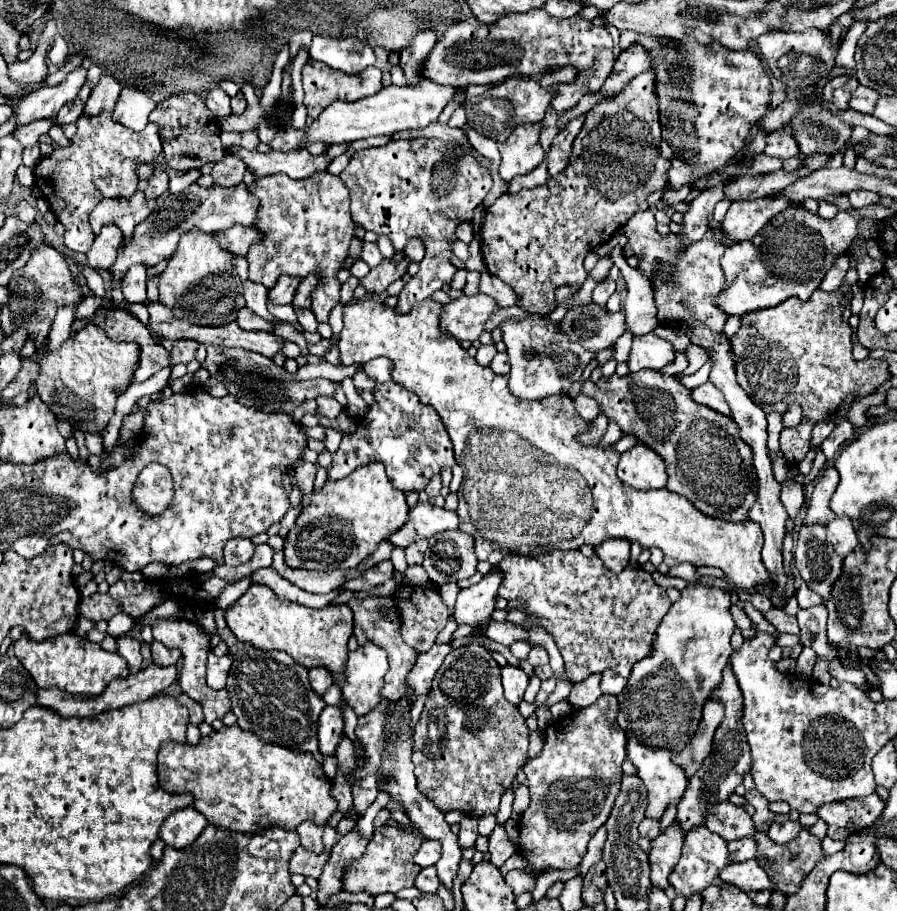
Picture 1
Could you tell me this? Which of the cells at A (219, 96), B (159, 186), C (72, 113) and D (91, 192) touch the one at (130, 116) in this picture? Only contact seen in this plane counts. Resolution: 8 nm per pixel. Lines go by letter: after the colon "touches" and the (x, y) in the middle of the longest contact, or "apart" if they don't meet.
A: apart
B: apart
C: apart
D: touches (125, 125)

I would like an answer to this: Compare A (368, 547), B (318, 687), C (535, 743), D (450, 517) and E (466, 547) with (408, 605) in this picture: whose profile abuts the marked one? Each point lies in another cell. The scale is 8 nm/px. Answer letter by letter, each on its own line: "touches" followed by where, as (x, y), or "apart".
A: apart
B: apart
C: apart
D: apart
E: touches (434, 583)

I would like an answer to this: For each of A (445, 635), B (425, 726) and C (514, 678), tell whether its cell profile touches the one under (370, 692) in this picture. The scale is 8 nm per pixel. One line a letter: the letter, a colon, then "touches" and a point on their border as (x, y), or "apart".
A: apart
B: apart
C: apart

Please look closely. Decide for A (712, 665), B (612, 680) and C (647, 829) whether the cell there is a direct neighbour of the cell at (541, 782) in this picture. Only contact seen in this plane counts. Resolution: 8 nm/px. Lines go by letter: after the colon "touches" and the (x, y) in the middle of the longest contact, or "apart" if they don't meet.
A: touches (620, 727)
B: touches (610, 693)
C: apart

